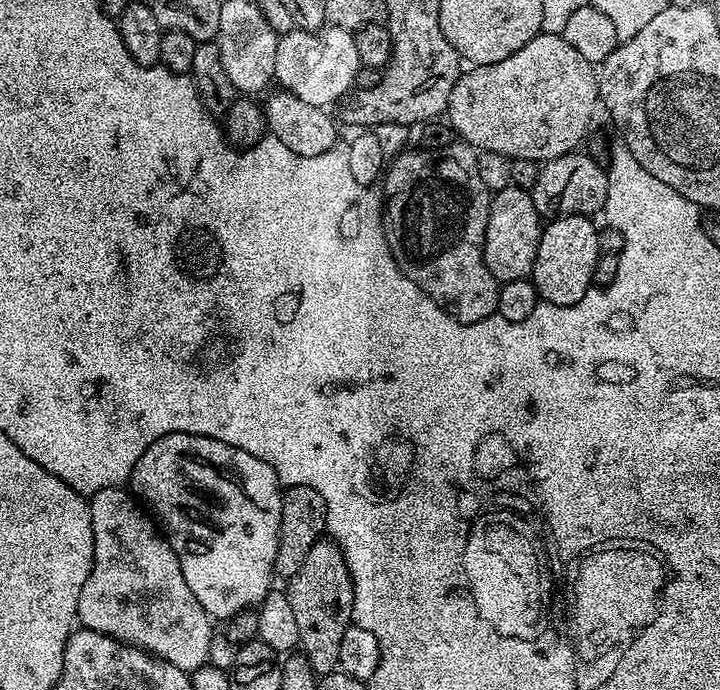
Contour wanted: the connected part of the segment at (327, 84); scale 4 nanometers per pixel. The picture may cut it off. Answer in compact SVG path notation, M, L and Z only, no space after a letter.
M326 26L318 31L287 29L276 42L274 78L279 87L292 92L302 102L320 107L337 103L355 85L361 67L355 35L347 28Z

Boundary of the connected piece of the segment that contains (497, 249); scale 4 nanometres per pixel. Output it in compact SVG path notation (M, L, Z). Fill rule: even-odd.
M510 187L492 196L484 239L484 261L496 281L526 280L531 277L541 231L542 217L534 206L531 191Z

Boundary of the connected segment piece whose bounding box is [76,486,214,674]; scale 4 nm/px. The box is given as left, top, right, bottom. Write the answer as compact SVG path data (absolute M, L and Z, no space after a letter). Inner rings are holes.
M124 486L98 490L90 497L88 509L94 530L94 558L90 574L82 586L82 594L78 594L77 621L85 628L98 630L116 640L133 644L135 648L142 648L189 674L209 663L208 655L214 639L213 621L206 610L202 610L198 598L194 598L190 586L186 586L175 550L168 545L161 529L141 507L137 497Z

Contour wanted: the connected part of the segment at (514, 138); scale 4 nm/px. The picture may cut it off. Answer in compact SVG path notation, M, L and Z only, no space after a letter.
M541 31L539 35L531 38L526 46L522 46L516 53L510 54L508 58L502 59L500 62L494 62L493 65L478 65L469 67L467 70L461 71L458 82L454 86L454 90L450 94L450 102L446 113L447 123L452 125L452 129L456 132L457 137L463 143L471 144L477 150L485 152L497 152L503 156L507 156L512 160L516 159L532 159L537 162L553 160L567 152L577 151L581 147L580 143L584 140L584 135L588 132L588 127L592 124L592 115L598 112L598 72L590 62L586 62L586 58L582 58L582 54L578 54L578 50L574 50L574 46L570 46L570 42L566 42L563 35Z

